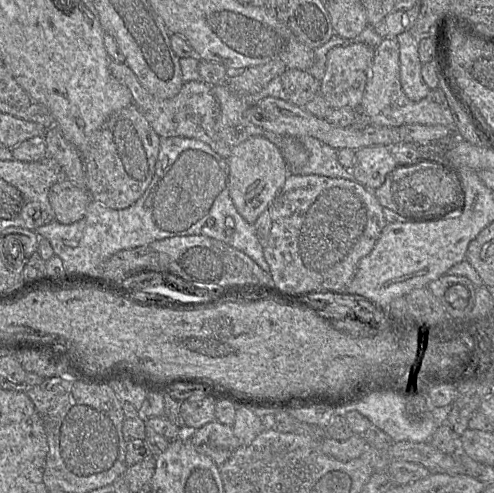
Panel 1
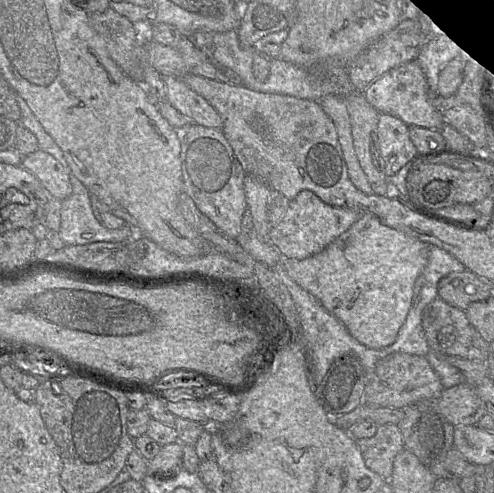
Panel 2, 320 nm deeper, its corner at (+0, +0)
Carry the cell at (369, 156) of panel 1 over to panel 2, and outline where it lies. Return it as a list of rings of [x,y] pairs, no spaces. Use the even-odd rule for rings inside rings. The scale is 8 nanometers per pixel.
[[[381,113],[376,131],[385,175],[393,176],[418,153],[409,137],[409,127],[398,117]]]

